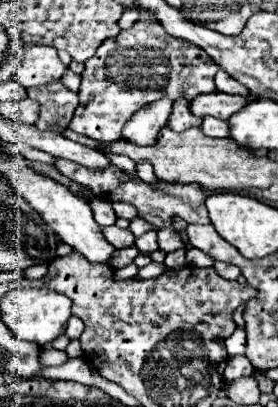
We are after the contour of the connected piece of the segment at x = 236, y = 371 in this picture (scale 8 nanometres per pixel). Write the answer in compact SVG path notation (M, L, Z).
M232 356L228 358L228 368L224 370L224 384L230 386L234 380L242 378L242 376L252 376L254 366L250 364L250 360L246 360L246 356Z

